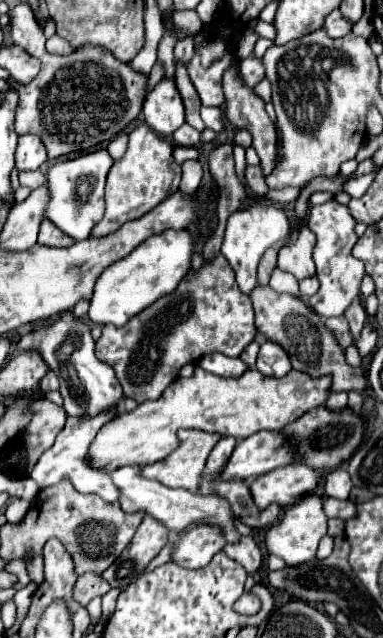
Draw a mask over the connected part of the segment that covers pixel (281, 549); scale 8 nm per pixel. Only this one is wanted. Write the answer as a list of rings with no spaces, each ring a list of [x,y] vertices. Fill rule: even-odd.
[[[306,495],[300,503],[292,505],[284,511],[284,515],[278,519],[278,523],[266,527],[264,531],[264,547],[268,555],[276,555],[286,561],[288,567],[298,567],[302,563],[308,563],[316,559],[318,543],[326,535],[326,515],[322,511],[322,497],[320,495]]]

